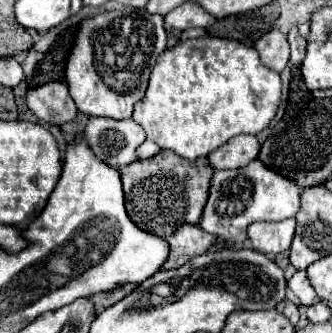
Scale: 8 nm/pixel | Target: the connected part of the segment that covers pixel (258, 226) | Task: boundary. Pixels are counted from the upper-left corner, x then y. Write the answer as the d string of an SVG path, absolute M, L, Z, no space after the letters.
M295 218L281 222L255 222L247 228L253 248L261 254L279 254L289 250L295 234Z

